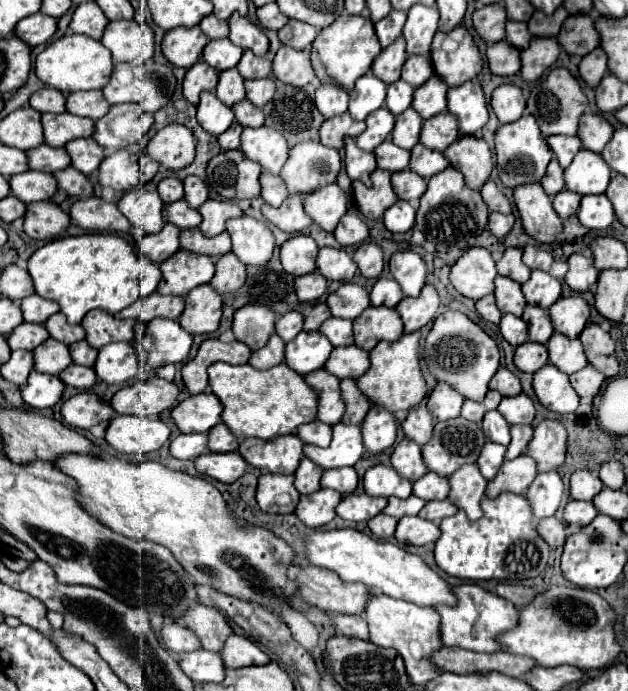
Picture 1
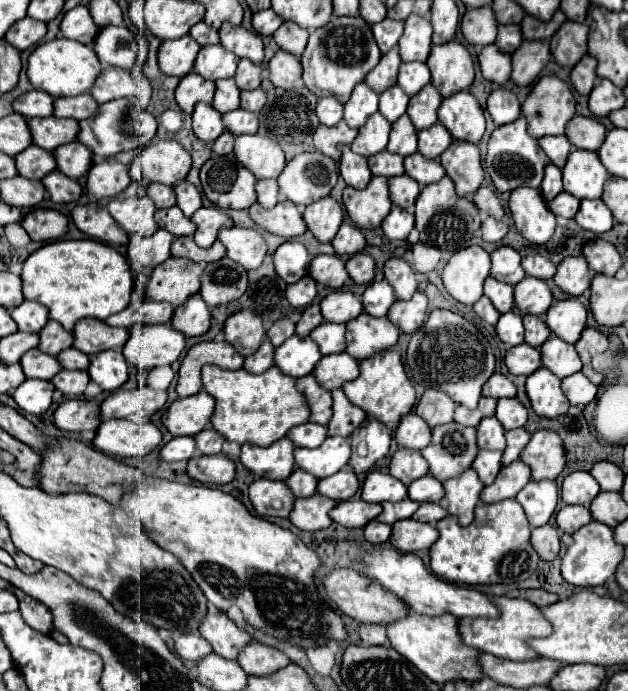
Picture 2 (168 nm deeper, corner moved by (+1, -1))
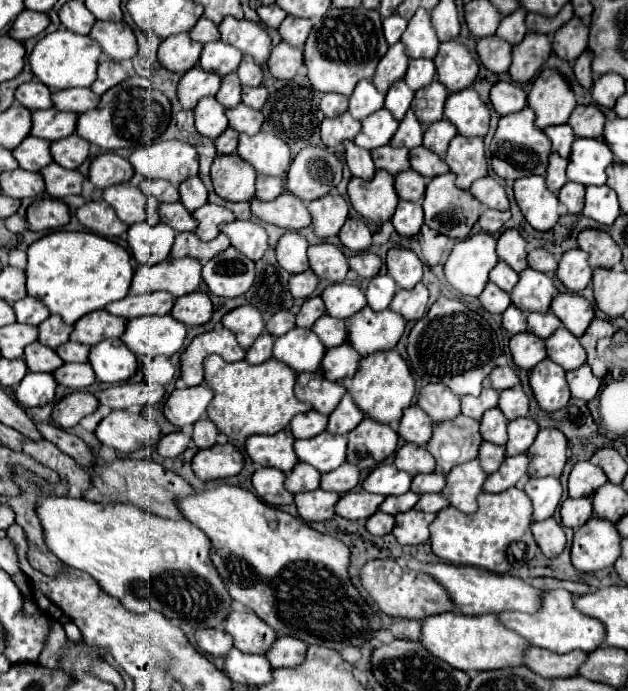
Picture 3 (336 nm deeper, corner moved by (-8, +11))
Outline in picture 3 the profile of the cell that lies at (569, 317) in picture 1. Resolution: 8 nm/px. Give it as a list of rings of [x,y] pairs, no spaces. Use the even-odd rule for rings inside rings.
[[[564,292],[558,294],[552,300],[550,310],[560,318],[560,322],[574,334],[574,336],[582,336],[586,332],[586,328],[590,326],[592,318],[594,318],[594,308],[592,302],[586,300],[580,294],[574,292]]]

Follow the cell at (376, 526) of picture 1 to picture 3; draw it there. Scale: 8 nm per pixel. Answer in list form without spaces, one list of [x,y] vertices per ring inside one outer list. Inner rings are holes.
[[[378,510],[372,518],[366,520],[366,530],[374,536],[384,536],[384,534],[390,534],[394,528],[394,516],[390,514],[384,514],[382,510]]]

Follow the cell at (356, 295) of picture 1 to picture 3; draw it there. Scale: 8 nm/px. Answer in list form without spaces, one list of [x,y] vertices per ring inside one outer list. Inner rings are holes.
[[[346,282],[328,286],[322,292],[322,300],[326,304],[326,312],[336,318],[348,318],[366,306],[364,292],[358,286]]]

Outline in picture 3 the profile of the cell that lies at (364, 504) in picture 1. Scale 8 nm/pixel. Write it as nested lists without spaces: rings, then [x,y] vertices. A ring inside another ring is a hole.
[[[352,490],[338,500],[336,514],[350,520],[364,520],[364,518],[370,518],[380,508],[382,502],[384,502],[384,496],[370,494],[366,490]]]

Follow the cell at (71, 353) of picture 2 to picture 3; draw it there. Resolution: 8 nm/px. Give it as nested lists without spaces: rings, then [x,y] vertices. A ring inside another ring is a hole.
[[[70,340],[70,342],[62,344],[60,348],[56,348],[56,352],[58,352],[58,356],[60,356],[64,362],[88,362],[90,346]]]

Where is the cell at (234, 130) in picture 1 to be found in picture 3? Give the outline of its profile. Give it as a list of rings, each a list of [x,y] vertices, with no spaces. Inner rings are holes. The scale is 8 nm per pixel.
[[[226,128],[216,140],[214,140],[218,154],[234,154],[236,146],[238,146],[238,132],[234,132],[232,128]]]

